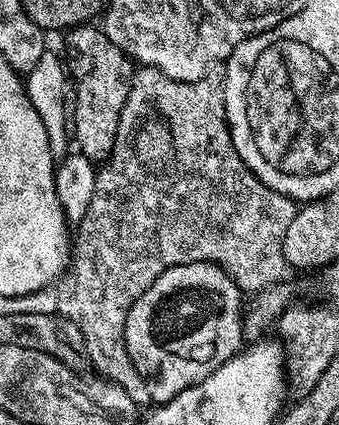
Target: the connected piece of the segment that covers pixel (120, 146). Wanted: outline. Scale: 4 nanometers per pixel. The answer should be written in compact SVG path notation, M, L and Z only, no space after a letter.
M218 65L209 68L202 78L194 79L191 83L183 79L168 77L163 71L155 67L139 66L135 70L134 78L130 80L130 92L126 98L126 104L120 113L114 148L109 159L97 168L98 176L96 177L96 189L92 193L92 205L88 205L88 213L84 213L84 221L80 221L76 225L76 234L72 239L70 262L62 278L56 284L58 292L57 314L72 320L76 329L80 329L80 333L84 335L84 345L88 345L90 367L93 370L98 370L106 378L106 381L120 385L120 389L124 389L124 393L128 393L128 397L132 397L132 401L142 409L149 408L152 400L144 377L140 377L140 373L128 353L126 318L132 309L132 305L153 285L156 277L160 277L160 273L164 273L176 265L216 263L230 274L230 278L236 281L236 285L243 293L250 293L250 291L261 293L269 288L277 287L285 280L282 278L288 273L288 266L284 259L283 242L284 233L287 232L288 225L292 223L296 212L295 200L289 199L288 196L282 195L270 187L266 187L250 172L248 165L244 165L240 153L236 153L236 145L230 136L230 126L226 123L223 82L224 71Z

